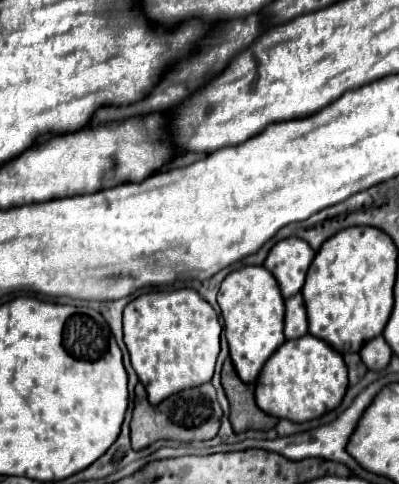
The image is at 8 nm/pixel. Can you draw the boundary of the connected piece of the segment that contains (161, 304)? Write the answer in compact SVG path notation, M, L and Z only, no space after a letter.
M183 287L135 297L123 311L123 333L133 369L145 385L151 405L159 405L169 395L211 381L221 349L221 323L213 307L195 289Z

